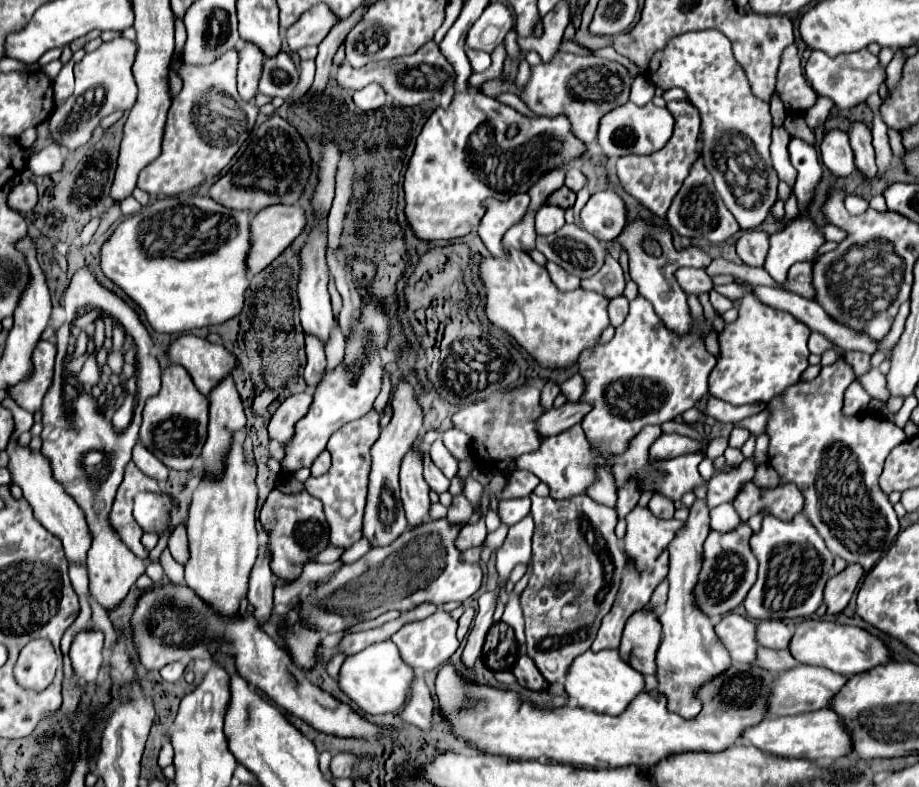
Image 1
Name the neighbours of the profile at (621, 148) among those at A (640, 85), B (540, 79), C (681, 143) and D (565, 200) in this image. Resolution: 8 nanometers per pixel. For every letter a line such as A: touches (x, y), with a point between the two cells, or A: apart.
A: touches (639, 105)
B: touches (604, 115)
C: touches (658, 149)
D: apart

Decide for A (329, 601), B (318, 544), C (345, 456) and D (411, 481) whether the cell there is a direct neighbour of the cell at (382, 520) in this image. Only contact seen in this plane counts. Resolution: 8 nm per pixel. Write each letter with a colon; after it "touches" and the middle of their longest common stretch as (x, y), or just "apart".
A: touches (392, 541)
B: apart
C: touches (368, 482)
D: touches (398, 480)

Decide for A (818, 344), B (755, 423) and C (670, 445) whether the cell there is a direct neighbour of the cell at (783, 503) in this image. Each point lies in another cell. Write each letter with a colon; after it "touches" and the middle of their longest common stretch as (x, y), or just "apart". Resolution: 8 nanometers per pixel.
A: apart
B: apart
C: apart

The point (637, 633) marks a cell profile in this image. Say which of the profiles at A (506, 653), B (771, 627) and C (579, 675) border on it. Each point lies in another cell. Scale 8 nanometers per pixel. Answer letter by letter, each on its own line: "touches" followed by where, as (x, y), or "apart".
A: apart
B: apart
C: touches (629, 663)

